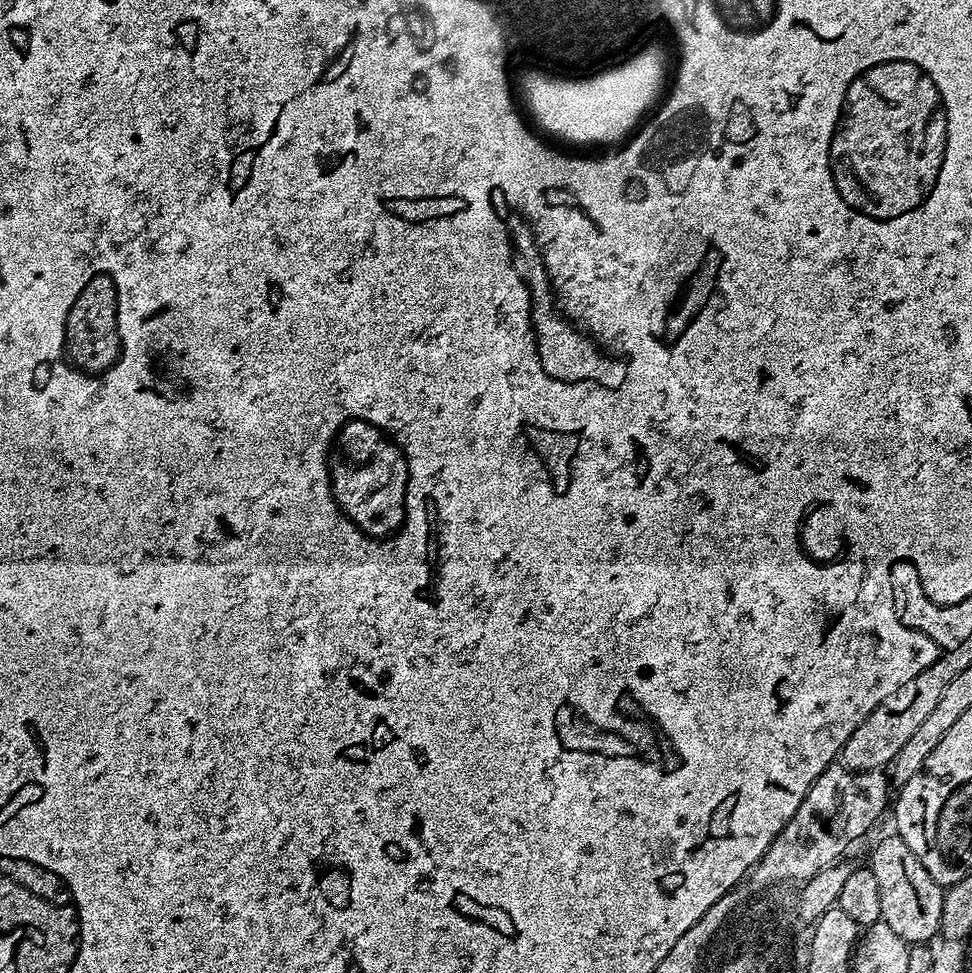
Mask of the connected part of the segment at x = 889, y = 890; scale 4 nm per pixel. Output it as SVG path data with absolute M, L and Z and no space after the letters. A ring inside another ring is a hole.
M898 834L884 836L876 844L872 852L870 867L874 878L878 878L878 891L882 897L881 921L898 938L902 938L909 944L928 944L940 932L942 922L942 902L944 901L945 889L918 862L914 850L906 846L906 842Z

